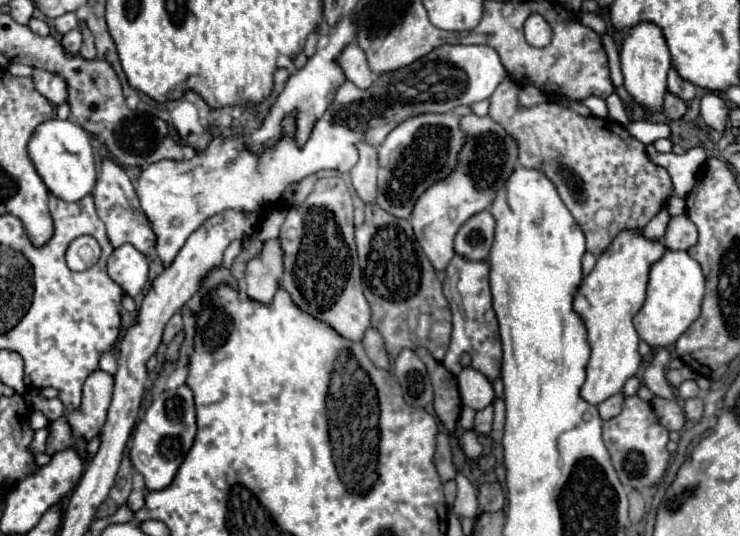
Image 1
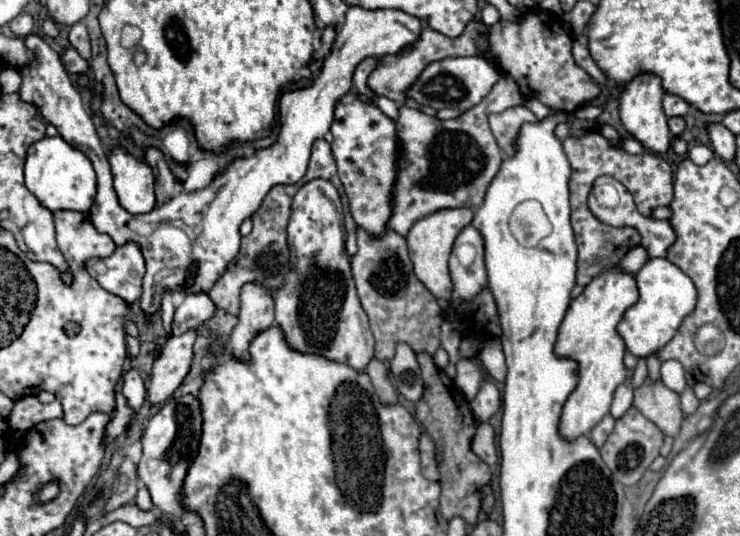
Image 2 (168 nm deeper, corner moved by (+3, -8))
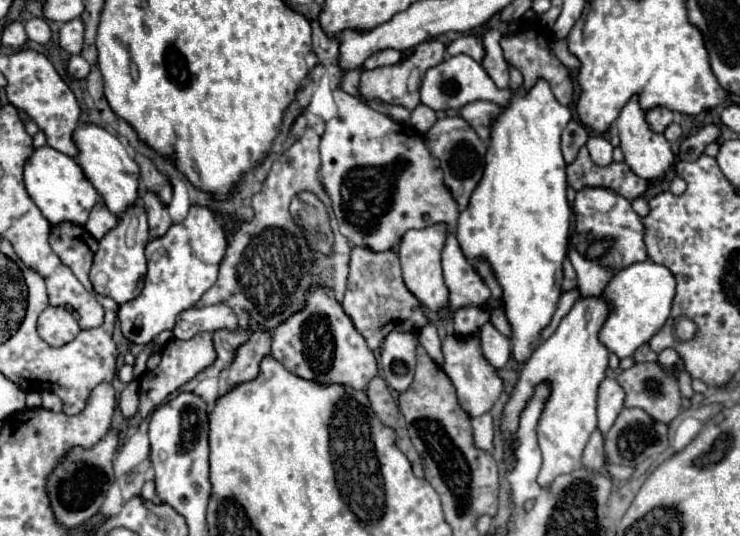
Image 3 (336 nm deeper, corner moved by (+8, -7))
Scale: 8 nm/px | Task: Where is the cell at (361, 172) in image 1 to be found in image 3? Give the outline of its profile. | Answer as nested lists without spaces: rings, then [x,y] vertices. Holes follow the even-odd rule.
[[[342,89],[334,91],[334,101],[338,105],[338,115],[326,123],[326,131],[320,139],[320,183],[332,201],[340,233],[350,241],[350,245],[370,251],[388,251],[400,243],[406,231],[438,223],[446,225],[446,233],[456,233],[456,221],[460,215],[458,203],[444,185],[440,161],[430,155],[424,137],[410,125],[396,123],[388,115],[370,109],[366,103]]]

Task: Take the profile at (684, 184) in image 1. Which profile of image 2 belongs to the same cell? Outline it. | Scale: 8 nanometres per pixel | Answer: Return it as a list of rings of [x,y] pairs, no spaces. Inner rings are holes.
[[[697,144],[697,146],[693,146],[693,148],[689,150],[687,158],[689,158],[693,164],[697,164],[697,166],[705,166],[705,164],[713,158],[713,152],[711,152],[707,146]]]

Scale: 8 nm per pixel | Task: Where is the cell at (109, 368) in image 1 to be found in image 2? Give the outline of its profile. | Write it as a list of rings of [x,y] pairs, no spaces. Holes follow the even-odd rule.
[[[116,392],[115,394],[115,402],[116,402],[116,410],[115,414],[113,414],[113,418],[111,418],[111,422],[107,424],[107,428],[105,428],[105,436],[103,436],[103,444],[109,444],[109,442],[113,442],[117,436],[121,436],[121,434],[125,434],[125,428],[129,426],[129,418],[127,418],[127,404],[125,404],[125,397],[121,395],[120,392]]]

